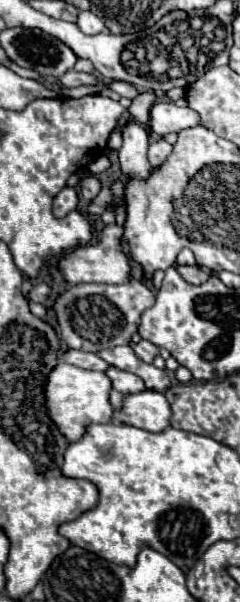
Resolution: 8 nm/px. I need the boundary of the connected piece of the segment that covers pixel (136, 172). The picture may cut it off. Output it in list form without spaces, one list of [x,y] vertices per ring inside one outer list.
[[[127,120],[123,126],[119,126],[119,130],[123,136],[123,146],[119,148],[121,170],[129,178],[147,178],[149,176],[149,162],[147,162],[149,134],[147,130],[135,120]]]

